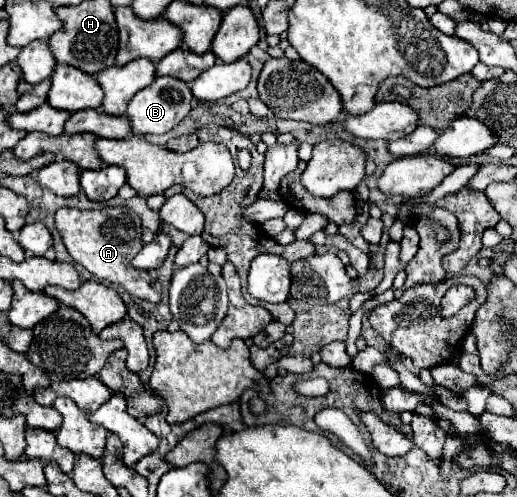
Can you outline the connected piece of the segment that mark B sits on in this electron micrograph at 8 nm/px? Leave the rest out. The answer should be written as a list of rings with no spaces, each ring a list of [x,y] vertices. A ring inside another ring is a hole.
[[[156,76],[156,80],[140,90],[128,104],[126,116],[132,124],[132,134],[144,136],[144,134],[166,134],[170,132],[182,118],[188,116],[192,110],[192,92],[186,82],[172,78],[172,76]]]

